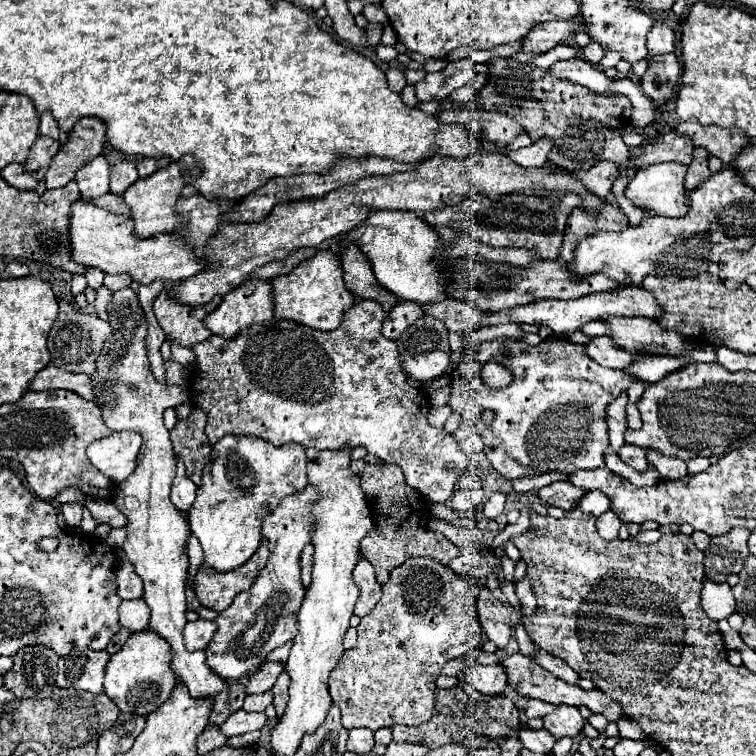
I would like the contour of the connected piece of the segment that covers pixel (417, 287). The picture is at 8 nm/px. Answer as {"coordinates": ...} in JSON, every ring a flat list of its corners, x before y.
{"coordinates":[[371,212,371,216,367,216,363,224,355,226,353,232,337,238,337,254,341,254,347,244,357,244,357,248,361,248,361,252,369,258,379,284,395,296,419,304,447,298,443,268,435,262,435,252,439,248,437,232,427,226,415,212]]}

